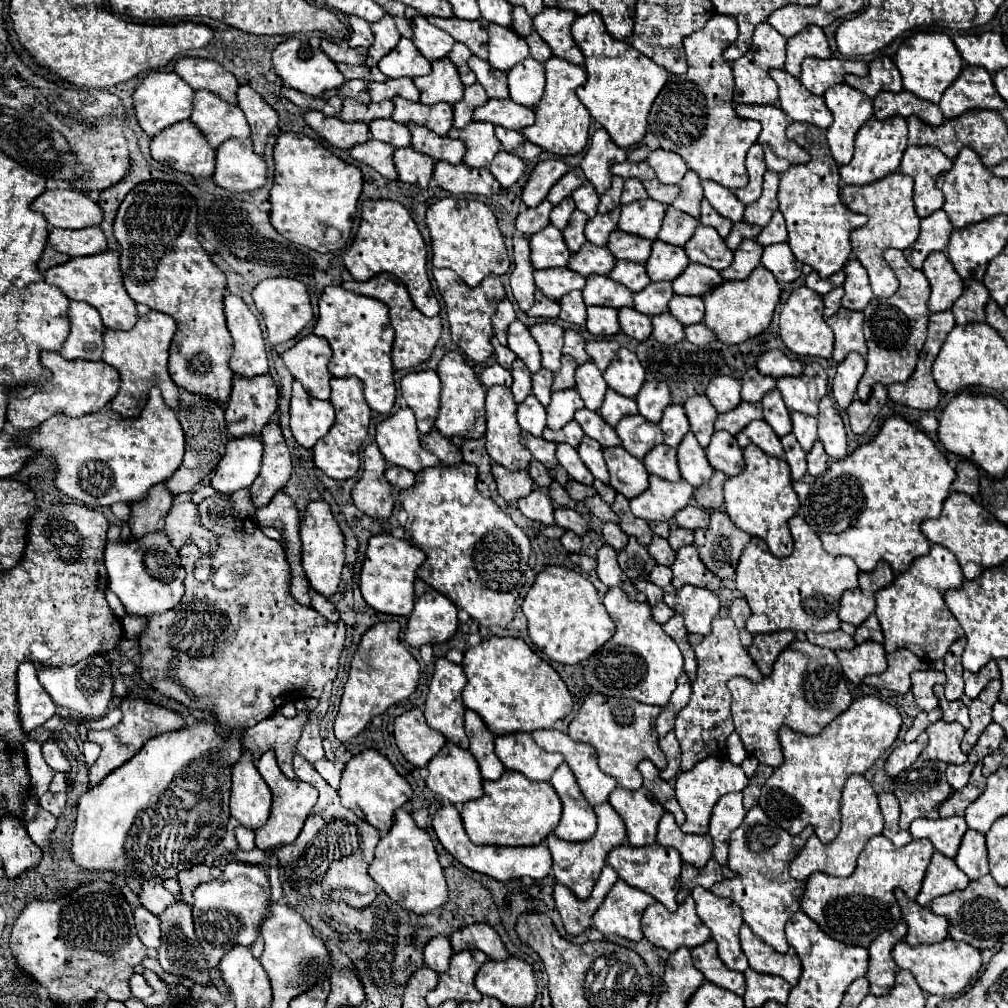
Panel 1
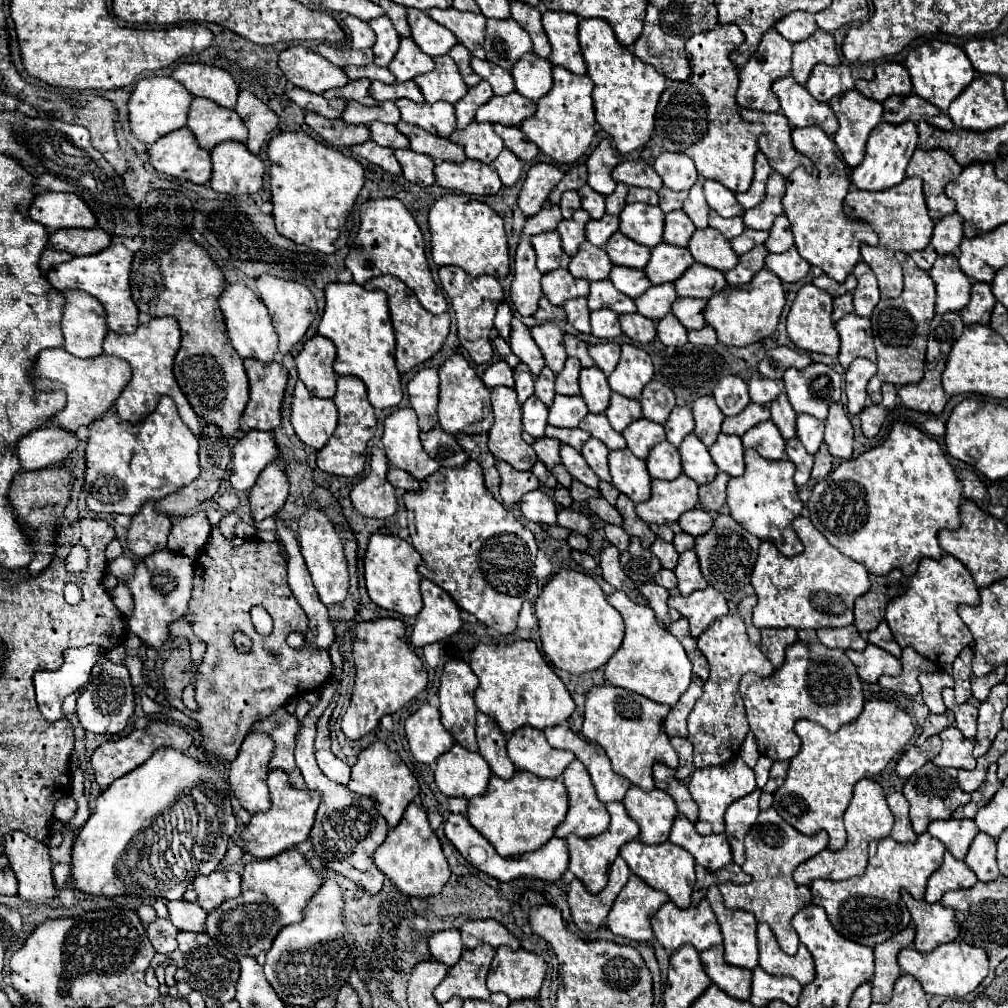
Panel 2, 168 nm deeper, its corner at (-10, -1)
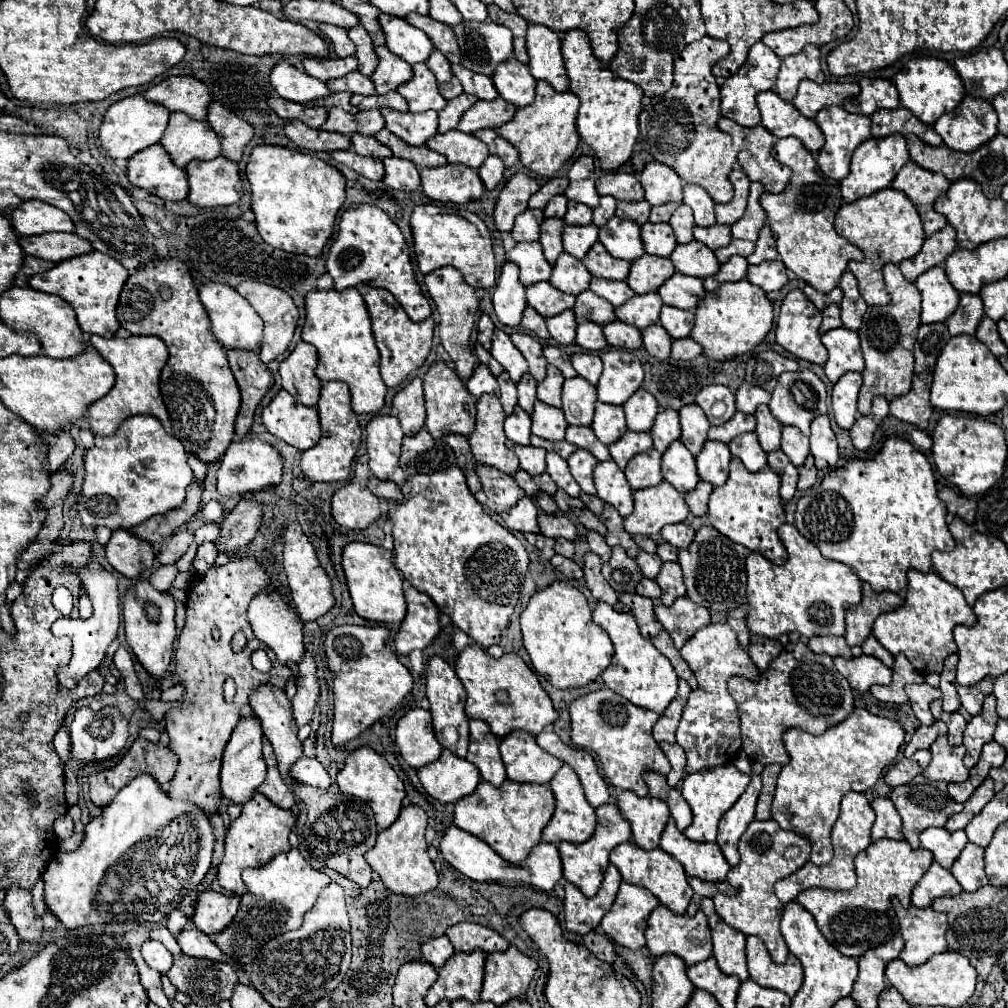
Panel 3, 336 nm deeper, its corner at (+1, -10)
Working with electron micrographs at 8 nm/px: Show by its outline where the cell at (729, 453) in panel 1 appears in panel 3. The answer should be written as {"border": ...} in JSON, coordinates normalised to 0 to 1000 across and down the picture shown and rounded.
{"border":[[[701,437],[697,446],[689,452],[689,456],[691,456],[691,466],[695,476],[705,478],[707,482],[715,482],[721,478],[723,456],[725,456],[725,448],[721,440]]]}

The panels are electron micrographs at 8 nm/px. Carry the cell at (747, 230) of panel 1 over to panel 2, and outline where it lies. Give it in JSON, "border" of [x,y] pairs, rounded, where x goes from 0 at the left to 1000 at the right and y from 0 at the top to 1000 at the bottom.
{"border":[[[738,227],[738,231],[736,231],[734,235],[728,235],[724,241],[726,241],[726,247],[728,247],[732,253],[738,253],[738,251],[744,249],[748,243],[756,243],[760,237],[762,237],[762,231],[760,231],[760,229]]]}

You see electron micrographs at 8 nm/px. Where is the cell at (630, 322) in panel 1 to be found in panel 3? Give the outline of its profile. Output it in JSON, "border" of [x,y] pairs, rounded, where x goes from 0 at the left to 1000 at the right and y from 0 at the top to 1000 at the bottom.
{"border":[[[616,317],[604,319],[598,323],[598,331],[602,335],[602,339],[608,345],[620,345],[620,347],[630,347],[636,345],[638,337],[636,337],[636,329],[630,323],[624,323]]]}

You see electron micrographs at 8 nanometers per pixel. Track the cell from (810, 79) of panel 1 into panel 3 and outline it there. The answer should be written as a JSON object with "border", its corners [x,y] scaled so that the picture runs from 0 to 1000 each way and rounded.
{"border":[[[795,79],[791,95],[787,97],[787,105],[801,117],[809,117],[814,107],[836,103],[840,95],[850,95],[852,83],[850,81],[805,81]]]}

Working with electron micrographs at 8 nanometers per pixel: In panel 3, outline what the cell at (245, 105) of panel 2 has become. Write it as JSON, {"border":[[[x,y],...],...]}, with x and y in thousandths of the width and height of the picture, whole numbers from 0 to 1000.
{"border":[[[209,101],[205,121],[211,125],[219,139],[219,153],[231,161],[237,161],[241,155],[241,147],[253,133],[253,127],[219,101]]]}

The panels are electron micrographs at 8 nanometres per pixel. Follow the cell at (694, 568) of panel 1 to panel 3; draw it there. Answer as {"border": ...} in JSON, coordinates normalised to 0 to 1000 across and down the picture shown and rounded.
{"border":[[[660,558],[656,562],[656,567],[650,573],[658,585],[656,597],[660,601],[666,601],[674,591],[680,589],[680,579],[678,579],[678,569],[674,558]]]}

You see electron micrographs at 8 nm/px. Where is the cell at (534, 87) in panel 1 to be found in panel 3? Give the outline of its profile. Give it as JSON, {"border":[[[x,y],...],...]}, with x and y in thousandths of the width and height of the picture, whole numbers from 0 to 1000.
{"border":[[[505,58],[497,62],[489,73],[489,83],[495,89],[495,95],[513,107],[523,105],[531,99],[531,83],[533,79],[527,75],[525,67],[513,58]]]}

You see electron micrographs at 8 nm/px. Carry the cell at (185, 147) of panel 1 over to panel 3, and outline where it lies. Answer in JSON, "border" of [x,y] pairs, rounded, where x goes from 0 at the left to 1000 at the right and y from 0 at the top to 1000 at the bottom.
{"border":[[[152,143],[150,147],[144,147],[144,149],[136,151],[132,157],[128,157],[126,175],[128,175],[128,181],[132,185],[144,187],[150,192],[154,192],[158,196],[164,196],[164,198],[184,198],[186,190],[188,190],[188,181],[186,181],[184,167],[170,161],[170,155],[162,149],[160,143]]]}

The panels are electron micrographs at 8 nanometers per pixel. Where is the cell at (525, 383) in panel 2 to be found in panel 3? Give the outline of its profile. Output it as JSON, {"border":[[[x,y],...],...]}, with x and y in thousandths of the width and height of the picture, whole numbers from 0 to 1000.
{"border":[[[503,369],[493,373],[493,379],[495,379],[495,387],[497,387],[495,397],[499,401],[499,407],[501,407],[501,411],[507,411],[509,405],[513,403],[513,385],[511,385],[513,381],[505,375]]]}

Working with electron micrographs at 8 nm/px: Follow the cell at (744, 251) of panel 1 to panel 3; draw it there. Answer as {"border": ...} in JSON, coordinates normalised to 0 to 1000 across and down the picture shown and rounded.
{"border":[[[737,254],[723,256],[723,260],[719,260],[709,274],[699,276],[699,288],[707,290],[707,288],[713,288],[721,280],[733,280],[733,278],[737,278],[741,274],[741,266],[743,266],[741,256],[737,256]]]}

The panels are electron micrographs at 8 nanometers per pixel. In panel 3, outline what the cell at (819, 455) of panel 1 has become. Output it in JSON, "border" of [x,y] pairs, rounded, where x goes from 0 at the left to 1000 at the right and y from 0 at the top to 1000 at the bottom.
{"border":[[[803,450],[799,460],[793,464],[793,486],[801,486],[811,478],[811,464],[807,460],[807,452]]]}

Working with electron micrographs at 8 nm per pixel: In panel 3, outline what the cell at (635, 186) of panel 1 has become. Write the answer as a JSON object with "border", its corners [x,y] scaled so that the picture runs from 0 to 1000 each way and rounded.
{"border":[[[642,198],[636,200],[612,200],[612,214],[614,216],[624,216],[634,222],[640,222],[644,218],[646,202]]]}

